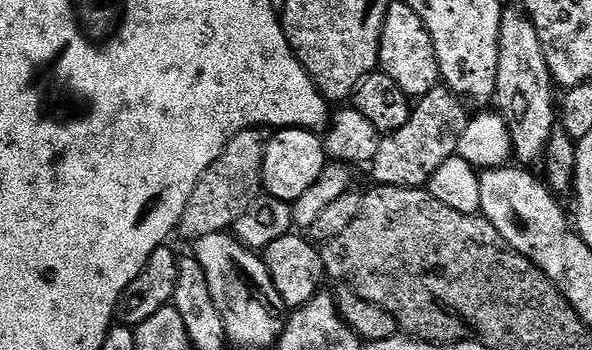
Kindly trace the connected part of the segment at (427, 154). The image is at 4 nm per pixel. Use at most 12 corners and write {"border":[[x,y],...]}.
{"border":[[414,109],[380,139],[382,186],[424,187],[454,157],[447,115]]}

